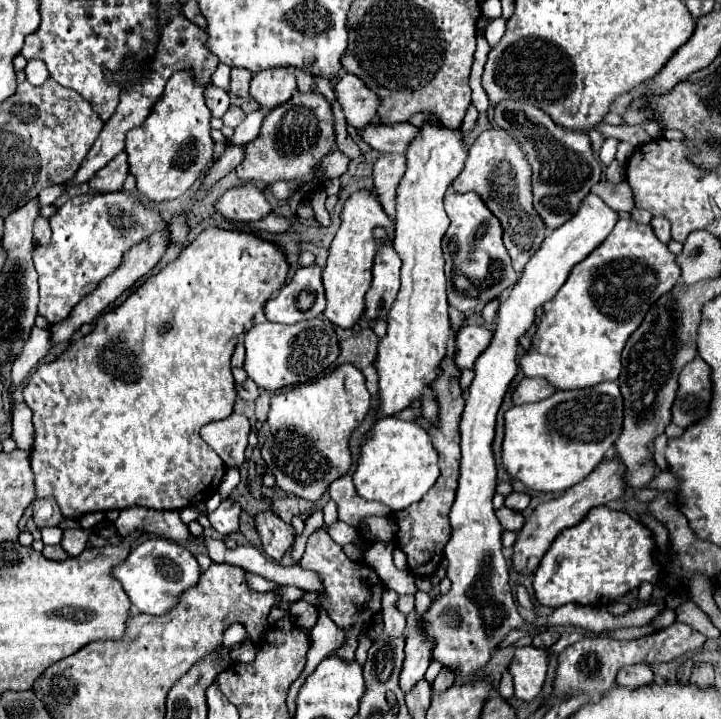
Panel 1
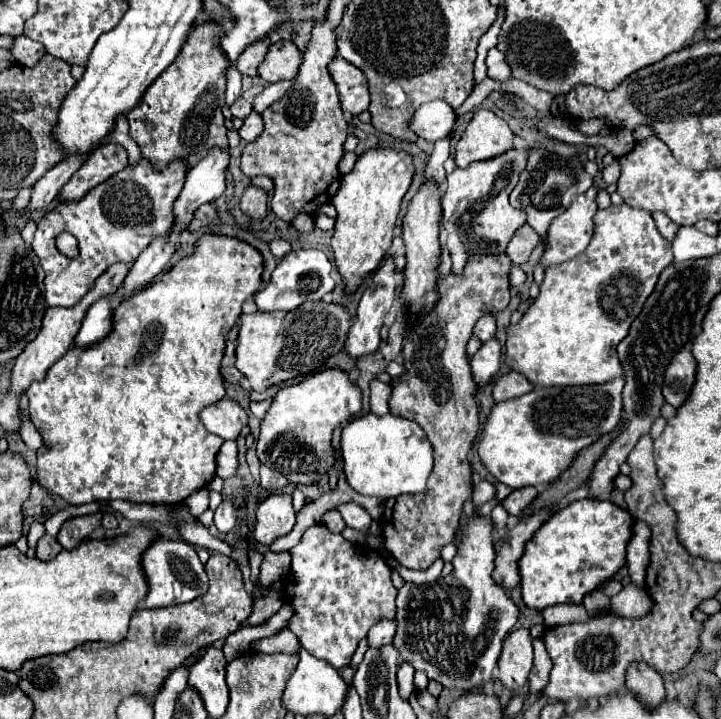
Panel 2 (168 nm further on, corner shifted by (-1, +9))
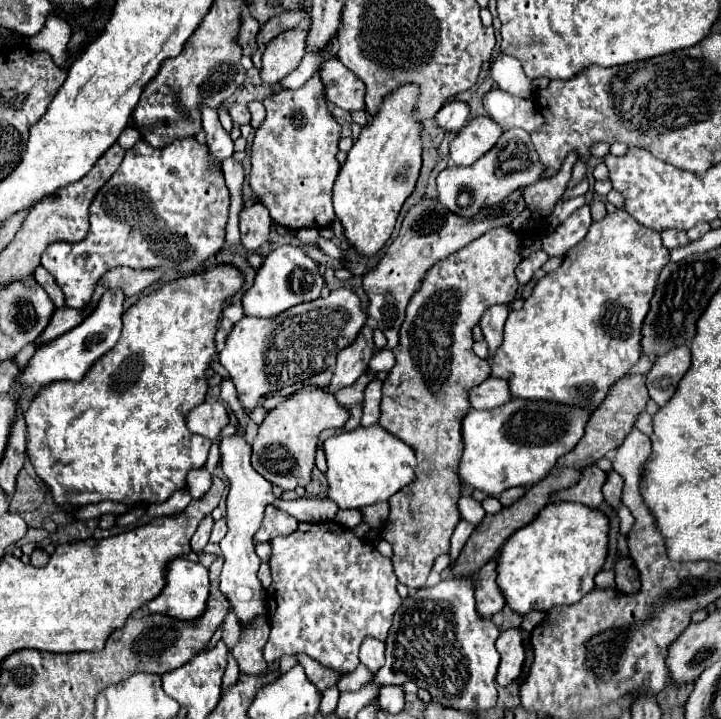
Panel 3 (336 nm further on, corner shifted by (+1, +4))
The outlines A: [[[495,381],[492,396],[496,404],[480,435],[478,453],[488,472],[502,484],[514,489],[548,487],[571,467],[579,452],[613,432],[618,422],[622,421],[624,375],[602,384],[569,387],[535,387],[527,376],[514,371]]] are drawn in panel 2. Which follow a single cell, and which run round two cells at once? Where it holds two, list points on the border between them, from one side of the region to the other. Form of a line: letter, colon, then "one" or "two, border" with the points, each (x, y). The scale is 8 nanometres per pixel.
A: two, border (536, 387), (527, 393), (496, 403)

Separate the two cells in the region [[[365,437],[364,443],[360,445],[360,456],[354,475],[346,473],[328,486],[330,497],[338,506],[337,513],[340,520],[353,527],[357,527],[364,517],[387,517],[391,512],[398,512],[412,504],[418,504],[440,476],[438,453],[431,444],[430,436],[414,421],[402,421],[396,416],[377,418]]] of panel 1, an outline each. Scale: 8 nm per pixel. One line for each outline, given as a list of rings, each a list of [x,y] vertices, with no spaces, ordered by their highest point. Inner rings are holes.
[[[386,416],[377,418],[365,437],[353,475],[357,495],[363,500],[383,503],[391,512],[418,504],[440,476],[438,453],[426,430],[414,421]]]
[[[346,473],[343,477],[335,479],[328,486],[330,497],[338,506],[338,516],[341,521],[357,527],[361,519],[369,516],[390,516],[391,510],[380,502],[363,500],[357,495],[353,485],[353,476]]]

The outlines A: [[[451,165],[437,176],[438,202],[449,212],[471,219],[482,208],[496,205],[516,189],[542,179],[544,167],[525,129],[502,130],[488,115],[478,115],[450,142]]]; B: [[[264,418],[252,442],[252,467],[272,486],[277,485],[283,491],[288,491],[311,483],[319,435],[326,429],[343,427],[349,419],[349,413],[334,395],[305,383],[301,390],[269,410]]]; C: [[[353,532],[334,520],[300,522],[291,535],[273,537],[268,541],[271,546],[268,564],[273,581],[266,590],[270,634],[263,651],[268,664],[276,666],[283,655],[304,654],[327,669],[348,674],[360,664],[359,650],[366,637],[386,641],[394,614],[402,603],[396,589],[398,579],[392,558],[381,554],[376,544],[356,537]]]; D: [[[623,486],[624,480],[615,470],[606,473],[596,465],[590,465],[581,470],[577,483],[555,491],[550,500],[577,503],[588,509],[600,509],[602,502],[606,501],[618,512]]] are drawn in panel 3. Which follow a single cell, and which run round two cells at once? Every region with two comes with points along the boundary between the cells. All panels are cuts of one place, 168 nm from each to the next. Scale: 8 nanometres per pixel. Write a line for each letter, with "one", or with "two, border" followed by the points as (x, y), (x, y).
A: two, border (502, 130), (494, 145), (471, 164), (451, 164)
B: one
C: one
D: two, border (606, 473), (606, 478), (601, 488), (604, 500)

